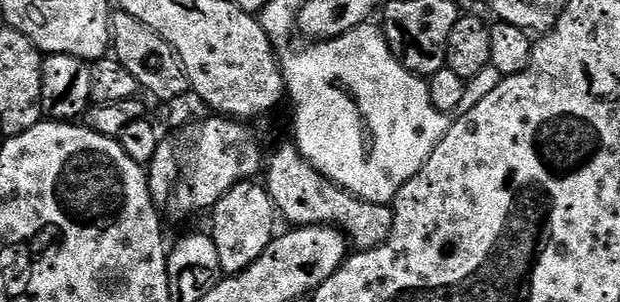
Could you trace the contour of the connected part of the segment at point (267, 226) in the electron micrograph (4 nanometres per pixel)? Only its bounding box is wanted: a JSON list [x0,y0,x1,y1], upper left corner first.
[209,179,277,275]

